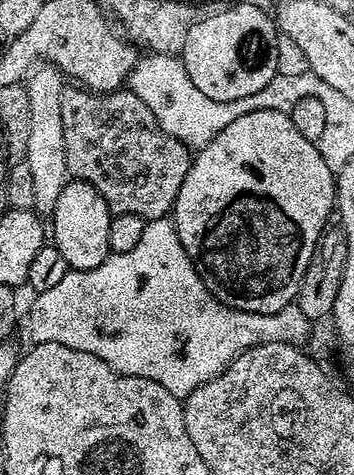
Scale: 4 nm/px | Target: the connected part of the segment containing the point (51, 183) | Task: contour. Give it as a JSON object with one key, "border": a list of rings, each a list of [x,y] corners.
{"border":[[[39,65],[28,74],[25,80],[27,92],[27,150],[25,162],[29,165],[29,173],[33,173],[34,210],[39,213],[50,213],[57,201],[57,193],[61,191],[69,177],[67,165],[67,147],[63,143],[63,126],[61,125],[61,105],[59,92],[61,90],[60,72],[50,65]]]}

